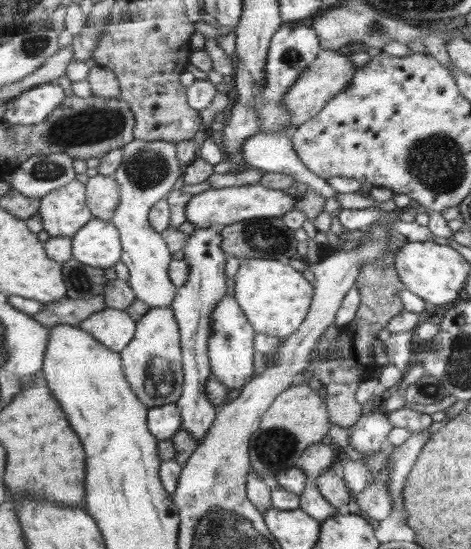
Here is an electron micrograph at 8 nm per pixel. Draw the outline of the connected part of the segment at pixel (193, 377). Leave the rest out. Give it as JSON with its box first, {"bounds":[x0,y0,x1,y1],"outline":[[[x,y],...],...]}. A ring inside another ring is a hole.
{"bounds":[170,227,228,443],"outline":[[[212,227],[193,231],[182,251],[183,259],[191,265],[191,275],[187,283],[177,289],[177,296],[170,305],[176,320],[180,322],[181,345],[184,346],[184,392],[175,405],[180,408],[183,429],[199,443],[208,435],[209,428],[212,427],[219,411],[209,401],[205,385],[212,376],[208,352],[208,340],[212,335],[209,317],[226,295],[225,263],[228,255],[221,249],[220,233]]]}

